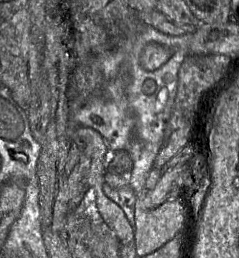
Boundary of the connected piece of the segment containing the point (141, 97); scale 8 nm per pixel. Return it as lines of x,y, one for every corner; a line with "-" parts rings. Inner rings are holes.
141,20
139,32
137,32
137,34
135,35
132,47
129,52
123,52
120,48
115,48
115,46
114,46
111,50
99,52
98,54
95,55
96,61
99,62
99,69
101,70
101,72
103,74
103,89
100,92
100,94
97,94
96,96
91,96
87,100
87,102
77,110
72,110
72,108
69,106
69,101
68,101
68,107
69,107
68,120
70,121
71,125
81,125
81,126
89,127
89,128
92,128
92,129
98,131
101,134
101,136
104,138
110,151
116,151
116,150
123,149
129,153
129,155
133,161
133,167
128,175
128,182
129,182
129,185
134,190
134,192
137,194
145,191
145,183
146,183
147,176
148,176
150,170
153,168
154,160
160,150
160,147
161,147
161,144
162,144
162,141
164,138
165,127
166,127
167,121
170,117
170,114
171,114
171,111
172,111
172,108
174,105
176,93
177,93
179,68
180,68
183,60
185,59
185,57
190,54
189,53
189,44
191,42
192,37
193,37
193,33
186,33
186,34
180,35
180,36
168,35
168,34
165,34
165,33
157,30
156,28
152,27
151,25
144,23
-
151,42
156,42
156,43
168,46
169,48
171,48
173,50
173,55
160,68
153,70
153,71
148,71
141,66
140,56
141,56
143,48
148,43
151,43

